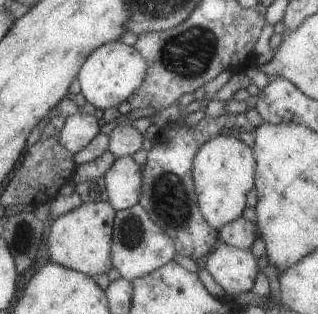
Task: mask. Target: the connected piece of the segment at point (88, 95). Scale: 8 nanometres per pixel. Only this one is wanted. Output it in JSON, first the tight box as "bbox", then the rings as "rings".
{"bbox":[78,41,147,110],"rings":[[[113,41],[89,54],[89,58],[85,59],[79,71],[78,80],[86,102],[96,109],[105,110],[111,106],[118,107],[128,96],[134,95],[137,88],[143,84],[145,76],[147,76],[147,64],[141,52],[134,46]]]}

